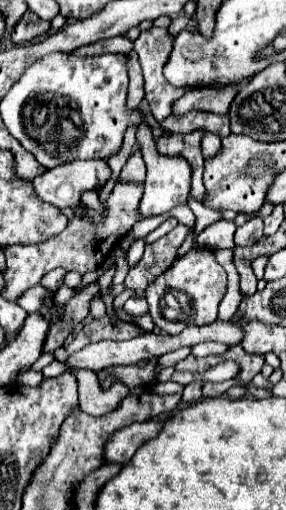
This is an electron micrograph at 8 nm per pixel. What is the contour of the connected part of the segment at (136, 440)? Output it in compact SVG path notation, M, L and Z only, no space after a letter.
M146 420L146 422L136 422L136 424L130 424L130 426L114 432L104 450L106 460L118 462L118 464L128 464L128 460L132 460L136 450L142 444L146 444L148 440L156 438L162 428L164 428L162 420Z

